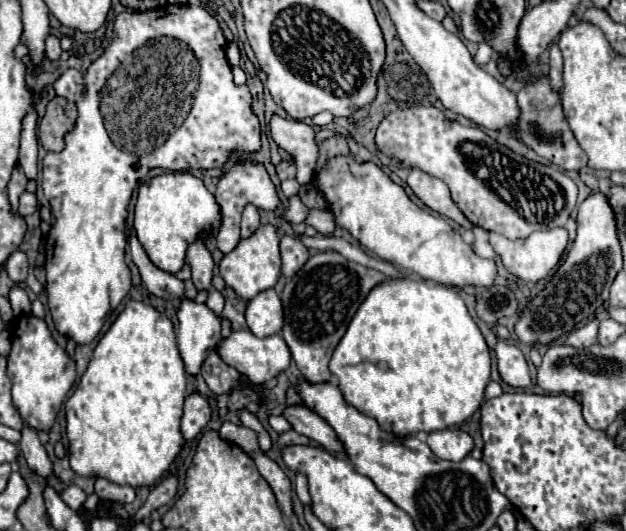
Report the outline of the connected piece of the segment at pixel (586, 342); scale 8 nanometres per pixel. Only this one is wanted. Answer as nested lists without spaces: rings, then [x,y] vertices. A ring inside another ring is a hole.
[[[592,320],[586,326],[570,332],[568,344],[574,346],[574,348],[588,348],[596,342],[596,338],[598,338],[598,320]]]

